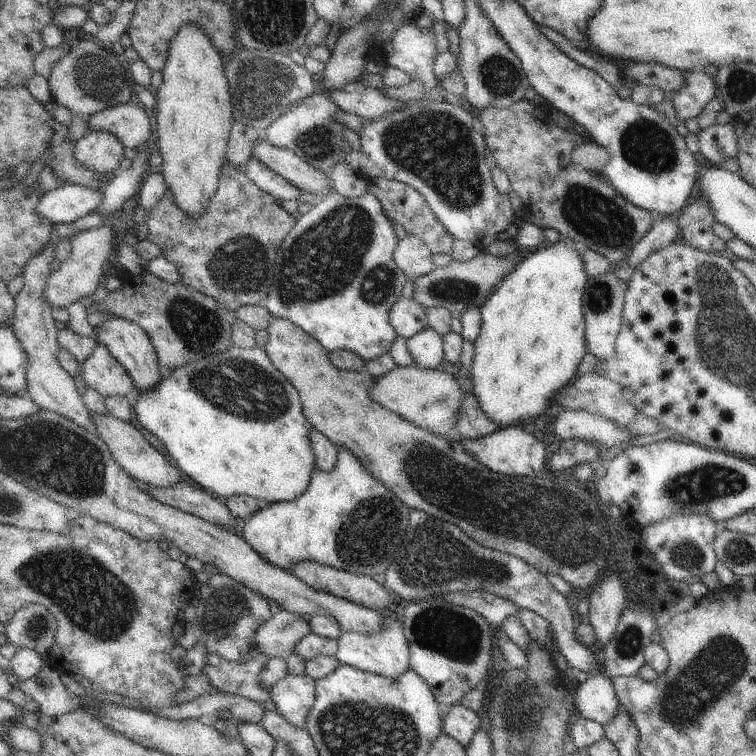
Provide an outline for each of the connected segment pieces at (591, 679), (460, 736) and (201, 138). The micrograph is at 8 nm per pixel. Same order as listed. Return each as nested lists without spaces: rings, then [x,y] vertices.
[[[606,674],[589,676],[575,693],[576,708],[582,717],[606,726],[620,708],[621,702],[614,690],[614,680]]]
[[[462,704],[451,707],[443,719],[443,732],[458,740],[464,747],[470,744],[478,728],[480,728],[480,718],[473,710]]]
[[[184,24],[170,42],[168,58],[164,64],[163,82],[155,91],[155,108],[158,109],[158,142],[162,166],[156,170],[164,176],[167,190],[172,192],[174,204],[188,212],[188,216],[200,216],[216,194],[220,168],[226,163],[225,152],[235,118],[231,103],[230,88],[225,70],[226,60],[216,52],[212,40],[196,24]]]

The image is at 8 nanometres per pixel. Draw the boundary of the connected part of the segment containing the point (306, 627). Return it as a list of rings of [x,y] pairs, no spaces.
[[[281,610],[272,615],[254,634],[254,653],[287,660],[294,653],[294,646],[310,631],[309,619],[298,613]]]

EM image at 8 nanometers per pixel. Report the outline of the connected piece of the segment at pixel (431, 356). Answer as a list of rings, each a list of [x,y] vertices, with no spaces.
[[[426,327],[407,339],[407,347],[416,362],[416,367],[421,369],[434,370],[445,359],[442,336],[434,328]]]

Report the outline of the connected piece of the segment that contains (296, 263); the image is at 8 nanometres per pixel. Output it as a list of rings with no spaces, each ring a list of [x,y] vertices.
[[[335,190],[296,221],[296,226],[278,248],[273,268],[273,281],[268,298],[262,304],[269,314],[290,320],[313,336],[329,353],[336,350],[352,350],[364,362],[374,360],[390,352],[397,337],[389,321],[391,308],[401,299],[402,288],[408,282],[392,258],[400,239],[392,223],[385,216],[384,208],[374,192],[367,191],[358,198],[344,198]]]

